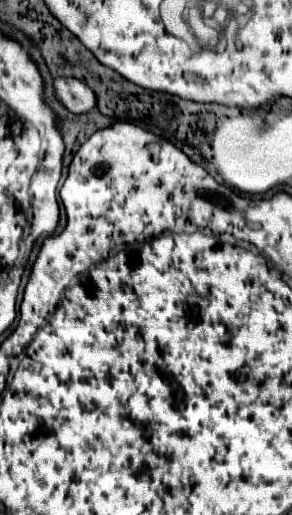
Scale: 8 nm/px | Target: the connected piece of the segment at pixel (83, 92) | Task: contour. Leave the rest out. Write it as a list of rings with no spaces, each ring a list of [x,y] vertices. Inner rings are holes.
[[[59,77],[55,79],[55,91],[57,91],[59,101],[71,113],[87,113],[95,109],[95,93],[81,79]]]

